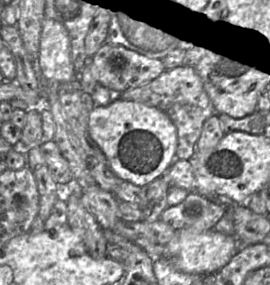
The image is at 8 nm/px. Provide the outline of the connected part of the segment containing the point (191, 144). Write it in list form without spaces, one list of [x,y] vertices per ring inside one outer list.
[[[188,66],[165,70],[152,81],[117,94],[117,98],[140,102],[164,112],[177,129],[178,146],[175,159],[188,161],[196,153],[196,144],[204,122],[215,113],[213,104],[204,89],[200,77],[193,67]]]

